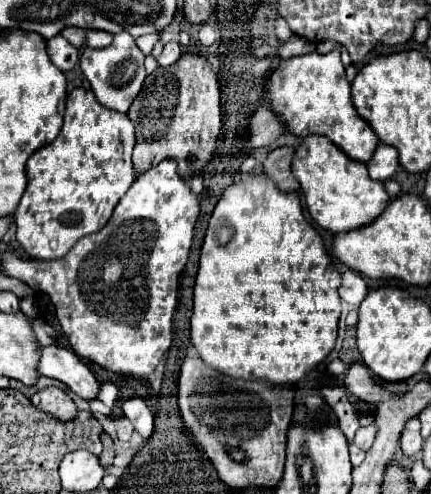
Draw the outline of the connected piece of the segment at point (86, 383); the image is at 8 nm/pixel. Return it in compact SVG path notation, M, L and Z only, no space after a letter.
M42 347L42 359L38 367L40 375L62 381L78 397L92 401L98 399L100 381L88 369L88 365L70 349Z

